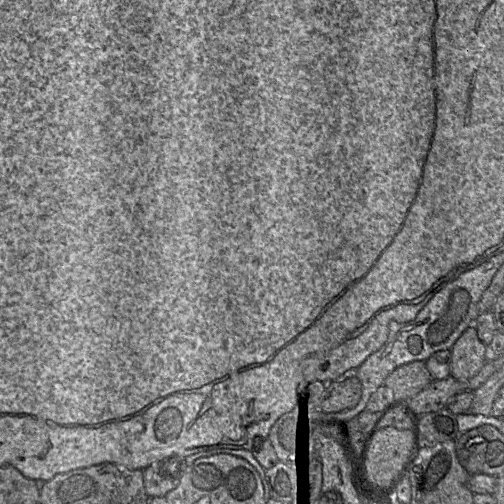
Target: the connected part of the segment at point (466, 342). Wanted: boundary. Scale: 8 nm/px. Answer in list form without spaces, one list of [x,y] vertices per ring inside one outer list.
[[[468,327],[450,349],[450,376],[458,381],[467,381],[474,377],[486,362],[485,350],[486,345],[479,339],[476,329]]]

